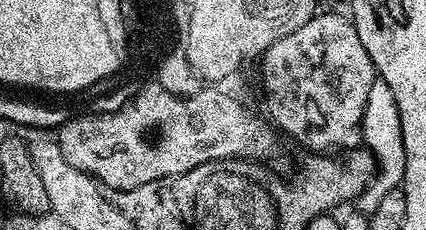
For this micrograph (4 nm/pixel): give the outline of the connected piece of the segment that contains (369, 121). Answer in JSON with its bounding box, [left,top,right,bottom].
[356,78,406,214]

